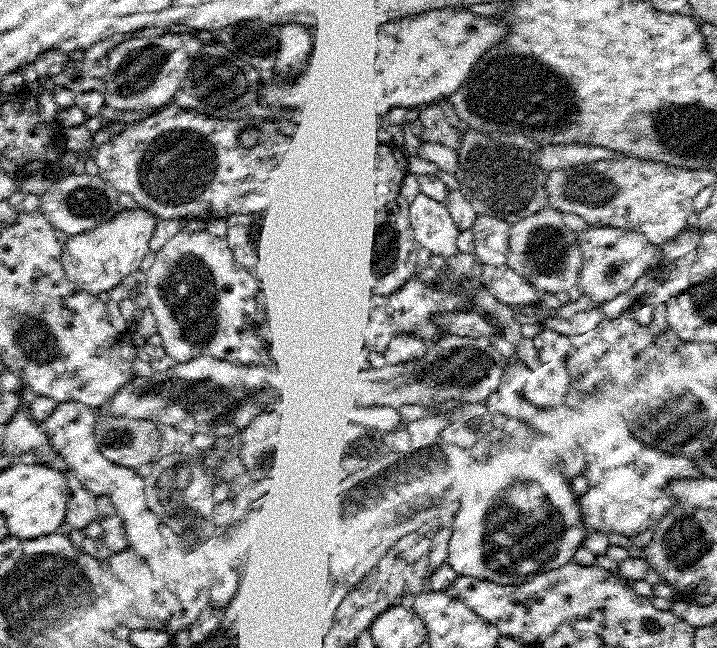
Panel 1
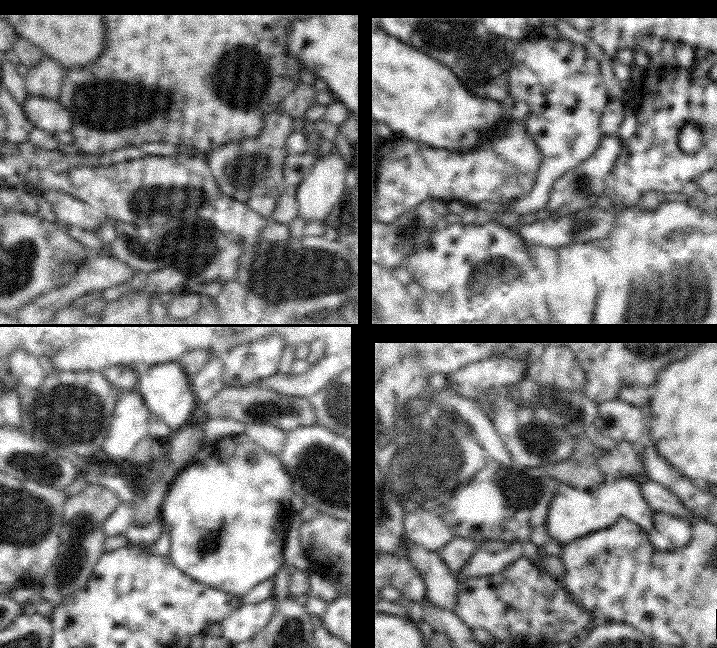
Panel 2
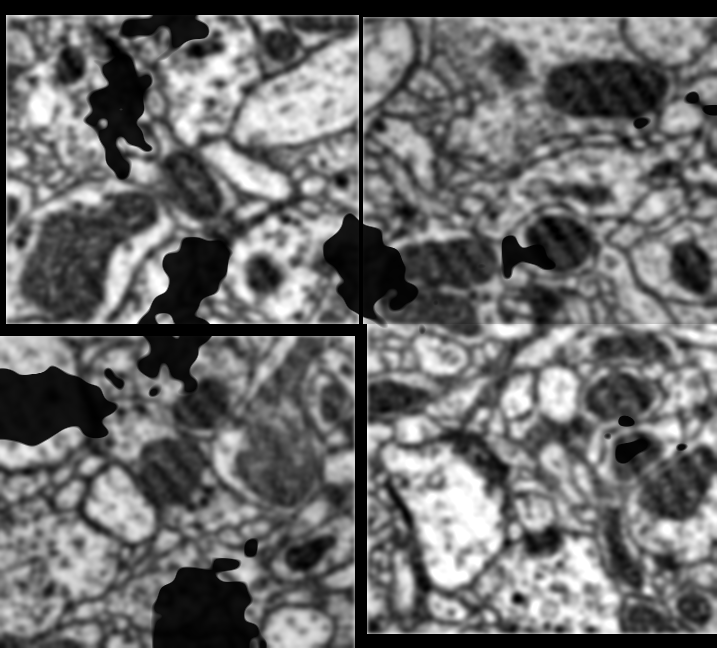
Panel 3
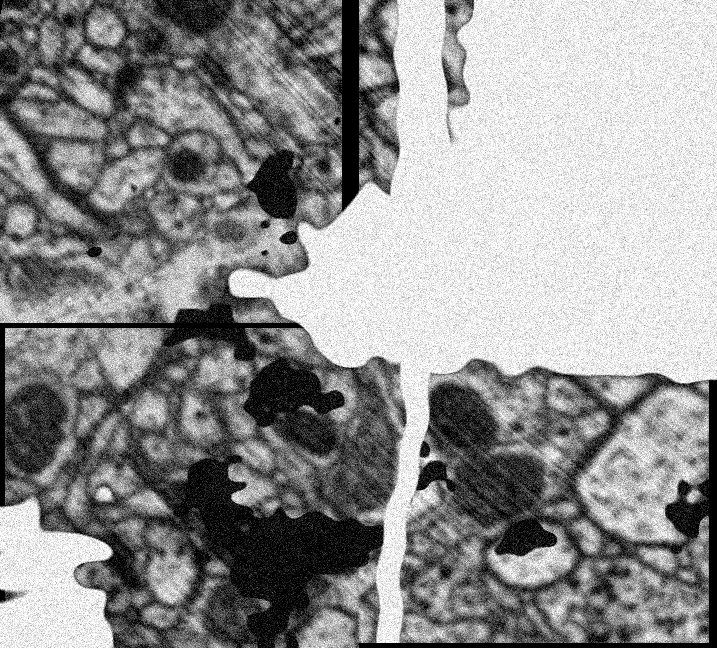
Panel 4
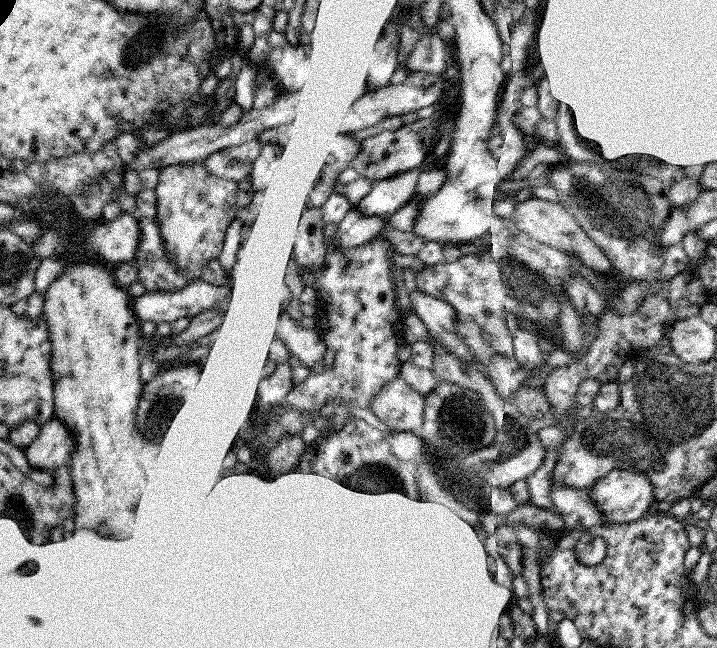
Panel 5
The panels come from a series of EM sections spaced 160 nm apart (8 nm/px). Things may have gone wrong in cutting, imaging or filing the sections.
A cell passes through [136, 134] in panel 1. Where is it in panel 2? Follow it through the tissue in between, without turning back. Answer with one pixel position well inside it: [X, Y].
[505, 170]

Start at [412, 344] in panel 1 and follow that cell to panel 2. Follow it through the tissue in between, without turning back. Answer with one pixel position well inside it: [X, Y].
[244, 367]

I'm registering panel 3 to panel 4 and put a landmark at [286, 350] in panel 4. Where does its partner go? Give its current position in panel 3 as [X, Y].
[391, 324]

